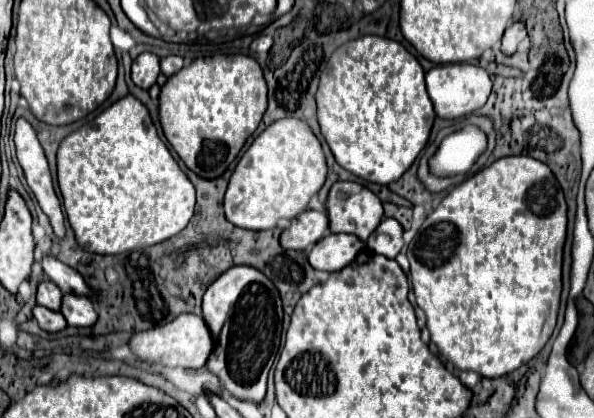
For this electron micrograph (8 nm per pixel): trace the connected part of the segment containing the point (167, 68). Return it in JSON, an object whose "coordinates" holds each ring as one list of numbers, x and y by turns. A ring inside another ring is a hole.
{"coordinates":[[169,55,169,57,161,59,161,73,163,73,165,77,177,73,181,67,183,67,183,59,177,57,177,55]]}

